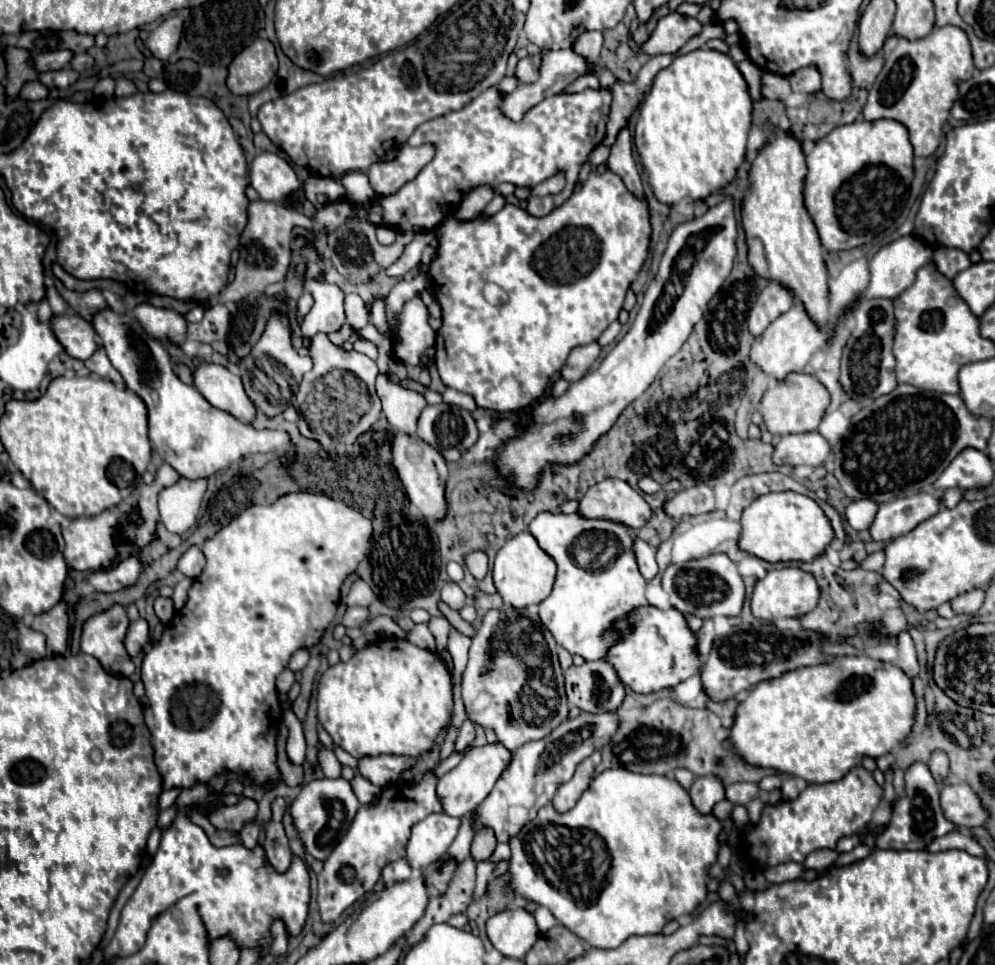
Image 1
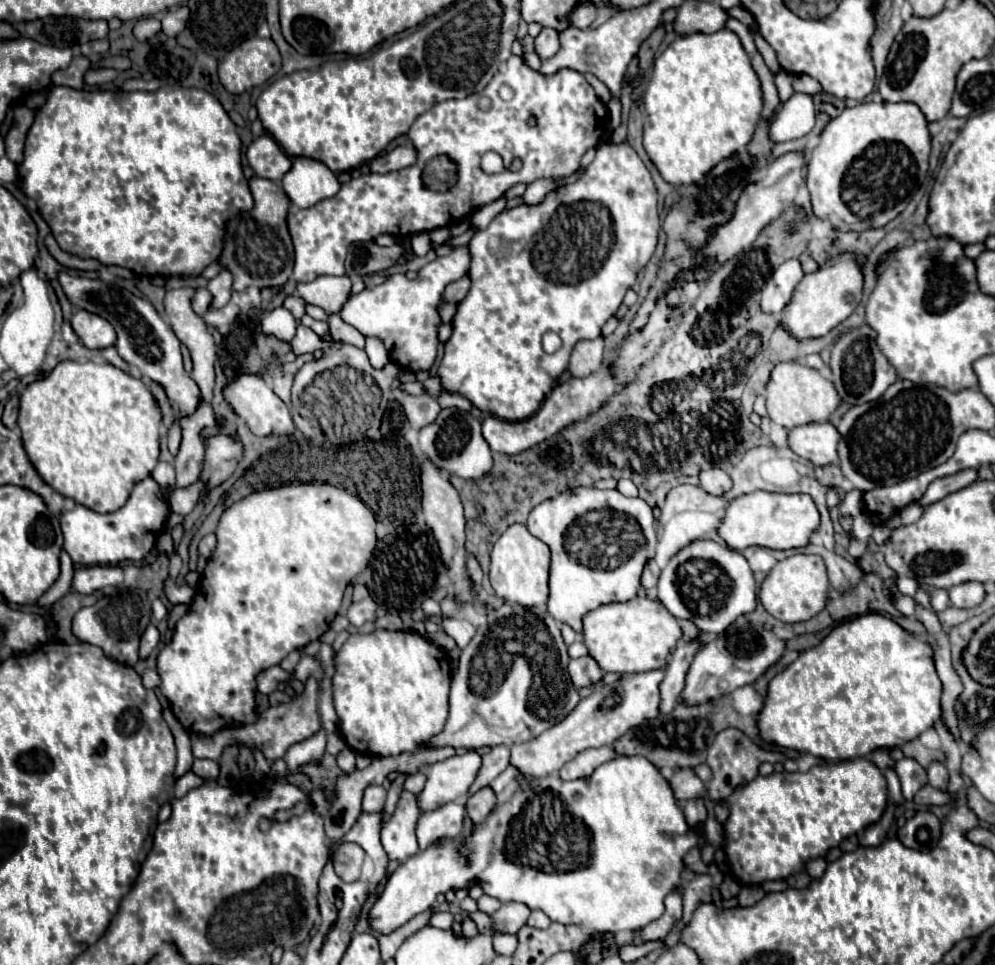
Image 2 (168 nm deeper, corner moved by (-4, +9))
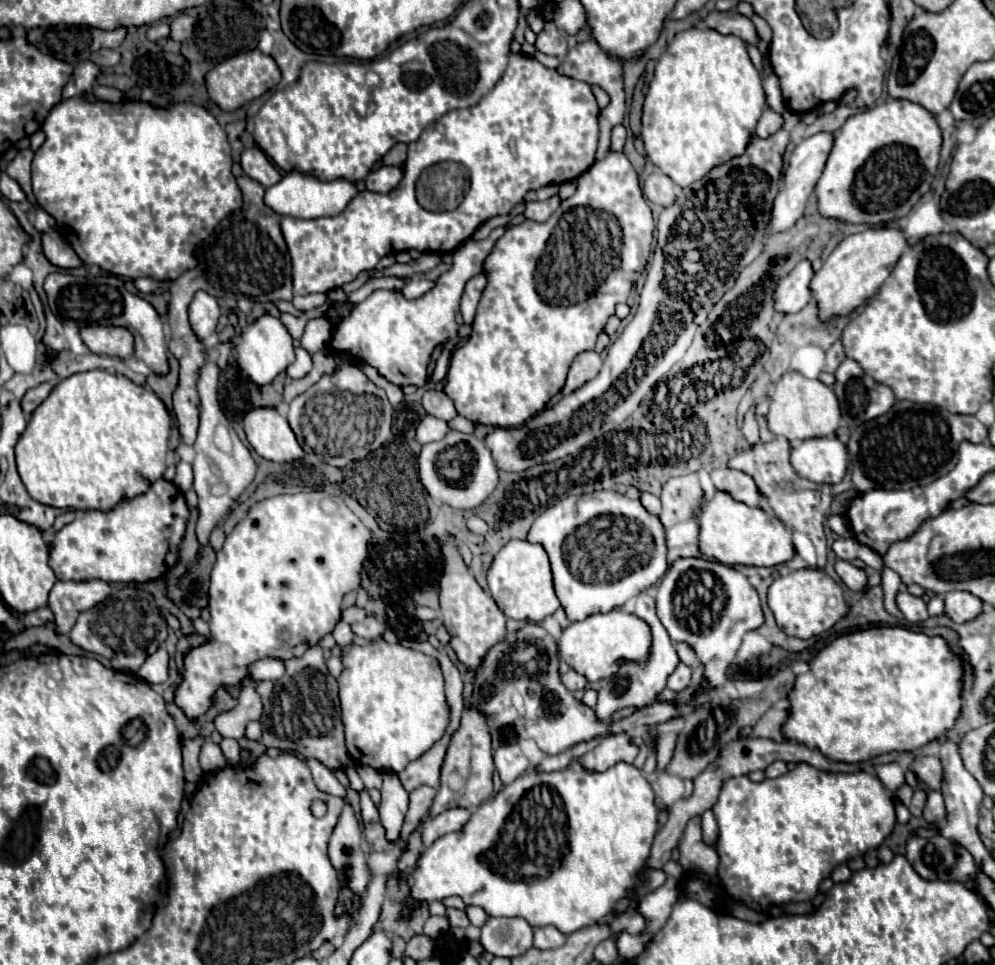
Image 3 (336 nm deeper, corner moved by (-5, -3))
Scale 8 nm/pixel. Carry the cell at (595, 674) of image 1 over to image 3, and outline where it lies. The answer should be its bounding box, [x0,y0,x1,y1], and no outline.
[562,671,588,691]

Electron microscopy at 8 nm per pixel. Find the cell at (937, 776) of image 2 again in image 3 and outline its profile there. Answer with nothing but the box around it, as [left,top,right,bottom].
[924,791,946,823]

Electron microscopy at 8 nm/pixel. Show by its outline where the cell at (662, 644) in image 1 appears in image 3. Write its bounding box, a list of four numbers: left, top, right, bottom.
[558,609,650,683]

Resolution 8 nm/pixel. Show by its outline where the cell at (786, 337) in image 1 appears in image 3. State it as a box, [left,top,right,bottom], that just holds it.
[810,229,906,323]

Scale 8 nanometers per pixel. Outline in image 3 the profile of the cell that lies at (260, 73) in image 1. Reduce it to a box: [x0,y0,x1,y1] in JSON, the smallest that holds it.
[206,49,280,111]

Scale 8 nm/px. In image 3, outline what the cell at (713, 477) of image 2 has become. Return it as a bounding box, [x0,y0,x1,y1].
[710,469,764,507]

